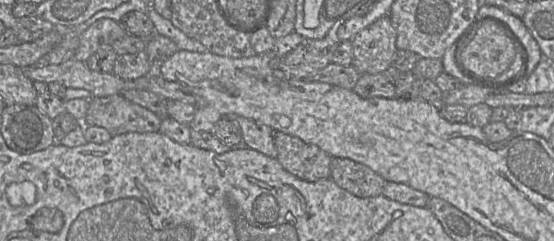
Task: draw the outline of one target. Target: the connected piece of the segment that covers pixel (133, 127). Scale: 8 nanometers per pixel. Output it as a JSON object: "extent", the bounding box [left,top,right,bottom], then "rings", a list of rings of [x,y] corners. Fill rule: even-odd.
{"extent":[83,95,162,136],"rings":[[[122,95],[90,98],[83,125],[105,128],[112,136],[159,132],[162,119]]]}

